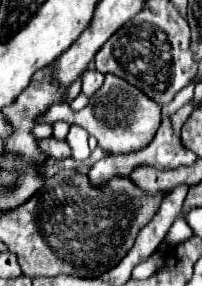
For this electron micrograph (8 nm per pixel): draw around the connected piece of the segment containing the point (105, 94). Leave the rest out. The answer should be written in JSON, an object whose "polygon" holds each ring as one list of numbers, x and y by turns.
{"polygon":[[106,74,102,88,90,98,86,108,75,112,65,104,53,105,37,119,37,124,53,124,64,120,68,124,80,124,82,128,88,130,90,136,94,136,98,140,98,146,106,154,120,154,120,152,142,150,152,142,152,138,160,126,160,112,162,112,162,106,158,102,154,102,150,96,146,96,140,88,132,86,124,78]]}

